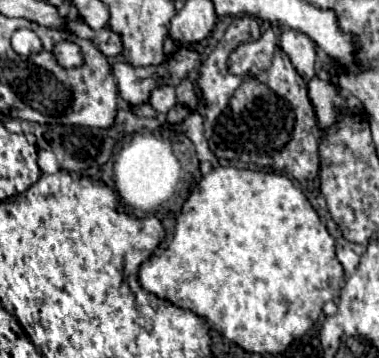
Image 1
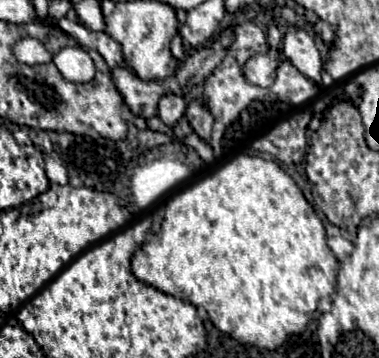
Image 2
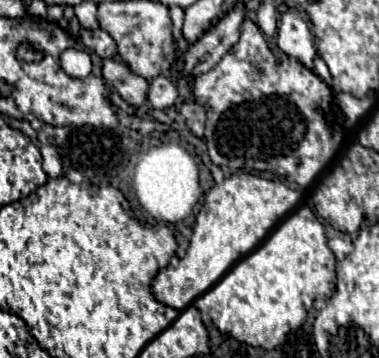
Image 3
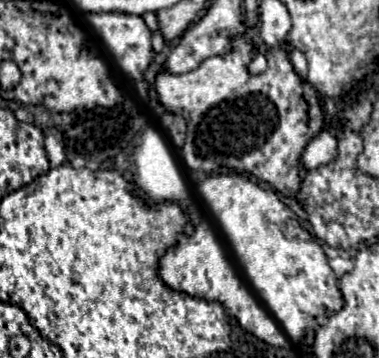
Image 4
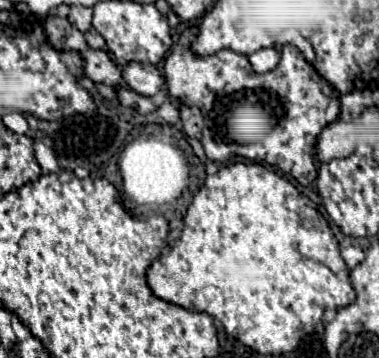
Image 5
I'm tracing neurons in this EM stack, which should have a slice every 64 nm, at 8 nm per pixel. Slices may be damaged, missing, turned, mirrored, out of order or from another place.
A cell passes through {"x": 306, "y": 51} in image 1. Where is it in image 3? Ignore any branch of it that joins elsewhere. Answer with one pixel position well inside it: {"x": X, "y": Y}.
{"x": 294, "y": 36}

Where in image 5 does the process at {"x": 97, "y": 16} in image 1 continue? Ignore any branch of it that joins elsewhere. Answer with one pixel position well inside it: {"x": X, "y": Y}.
{"x": 81, "y": 18}

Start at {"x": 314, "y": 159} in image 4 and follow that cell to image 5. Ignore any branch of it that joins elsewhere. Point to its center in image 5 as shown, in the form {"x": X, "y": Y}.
{"x": 339, "y": 139}

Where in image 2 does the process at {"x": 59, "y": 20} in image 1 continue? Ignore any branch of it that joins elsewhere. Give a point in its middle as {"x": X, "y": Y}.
{"x": 10, "y": 7}

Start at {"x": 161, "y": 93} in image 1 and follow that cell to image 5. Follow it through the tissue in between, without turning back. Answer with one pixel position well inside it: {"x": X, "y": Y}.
{"x": 144, "y": 79}

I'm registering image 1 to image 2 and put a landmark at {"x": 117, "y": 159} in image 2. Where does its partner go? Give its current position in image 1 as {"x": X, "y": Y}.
{"x": 104, "y": 143}

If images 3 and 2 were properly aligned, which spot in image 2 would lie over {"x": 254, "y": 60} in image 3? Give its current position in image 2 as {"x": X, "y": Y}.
{"x": 255, "y": 64}

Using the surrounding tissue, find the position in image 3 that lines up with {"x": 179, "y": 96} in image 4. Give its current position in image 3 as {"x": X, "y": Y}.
{"x": 200, "y": 92}

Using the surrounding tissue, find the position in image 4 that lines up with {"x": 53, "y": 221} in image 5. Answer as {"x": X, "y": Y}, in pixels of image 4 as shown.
{"x": 62, "y": 215}

